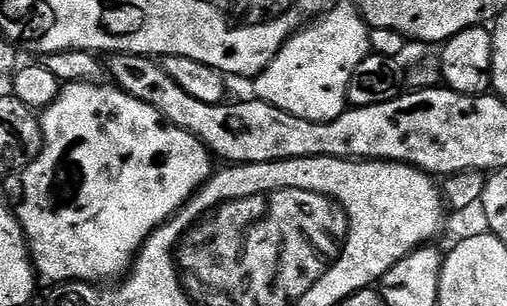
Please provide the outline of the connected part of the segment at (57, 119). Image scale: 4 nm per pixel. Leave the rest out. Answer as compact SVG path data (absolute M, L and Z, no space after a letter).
M107 82L63 84L58 100L42 109L41 123L43 126L43 149L39 157L21 174L23 197L19 200L19 208L17 204L17 215L27 239L27 248L31 251L31 262L35 266L35 275L42 283L44 280L47 284L67 286L72 282L111 282L122 277L134 265L135 258L139 255L139 250L147 239L162 224L167 223L213 175L212 153L208 152L206 146L198 138L164 120L161 113L153 110L153 106L133 98L122 88L112 86Z

